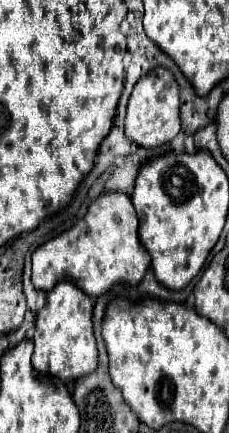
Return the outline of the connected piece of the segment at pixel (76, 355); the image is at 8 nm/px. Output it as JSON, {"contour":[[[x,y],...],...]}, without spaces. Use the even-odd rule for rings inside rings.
{"contour":[[[60,282],[46,294],[46,306],[36,316],[34,332],[34,356],[32,366],[36,372],[56,376],[60,380],[76,380],[96,370],[98,352],[92,330],[92,308],[90,296],[84,296],[72,282]]]}

